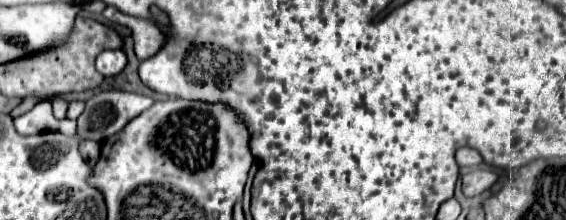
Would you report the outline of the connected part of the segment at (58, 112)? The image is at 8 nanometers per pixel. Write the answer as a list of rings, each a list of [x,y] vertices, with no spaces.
[[[50,95],[50,97],[46,97],[46,99],[52,103],[54,115],[56,115],[58,119],[64,119],[64,117],[66,117],[66,109],[68,109],[68,101],[66,101],[64,97],[60,97],[60,95]]]

